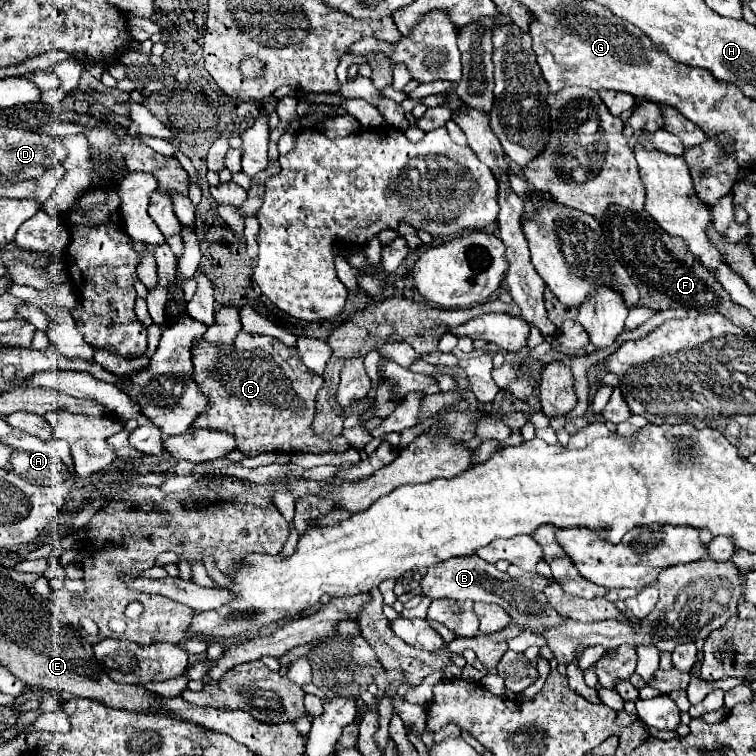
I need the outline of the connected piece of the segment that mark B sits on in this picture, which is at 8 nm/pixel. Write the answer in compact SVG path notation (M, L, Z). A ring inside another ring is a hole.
M467 556L467 558L451 558L447 562L439 562L427 570L427 574L421 578L423 594L429 600L439 598L451 598L451 600L473 600L473 602L495 602L503 606L515 624L529 628L535 626L535 634L539 634L539 626L555 626L555 622L565 622L551 606L547 606L547 600L543 592L535 592L531 588L521 586L515 582L509 574L497 570L493 564L483 562L479 556Z

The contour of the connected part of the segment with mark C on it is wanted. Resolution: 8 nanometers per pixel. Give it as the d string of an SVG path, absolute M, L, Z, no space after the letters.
M239 332L235 338L237 350L219 350L217 346L195 340L193 346L193 366L195 366L195 380L199 388L211 398L211 410L201 414L195 422L197 428L221 430L229 432L237 438L237 448L247 456L255 456L261 452L345 452L349 450L349 442L345 436L335 438L321 438L313 430L313 420L317 416L317 392L323 388L325 380L313 372L309 372L297 358L297 350L285 348L279 340L259 334Z

